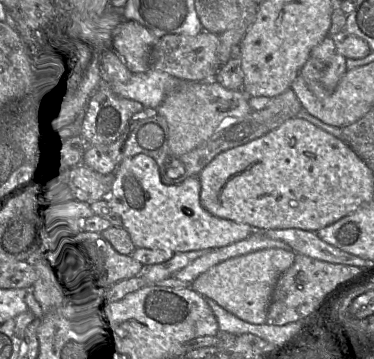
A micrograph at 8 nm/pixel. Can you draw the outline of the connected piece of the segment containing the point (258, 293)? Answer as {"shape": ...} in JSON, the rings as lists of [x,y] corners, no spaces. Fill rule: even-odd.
{"shape":[[[264,249],[221,262],[201,274],[190,285],[203,297],[212,299],[221,308],[242,321],[254,325],[266,323],[272,293],[279,276],[289,269],[295,253],[282,249]]]}

